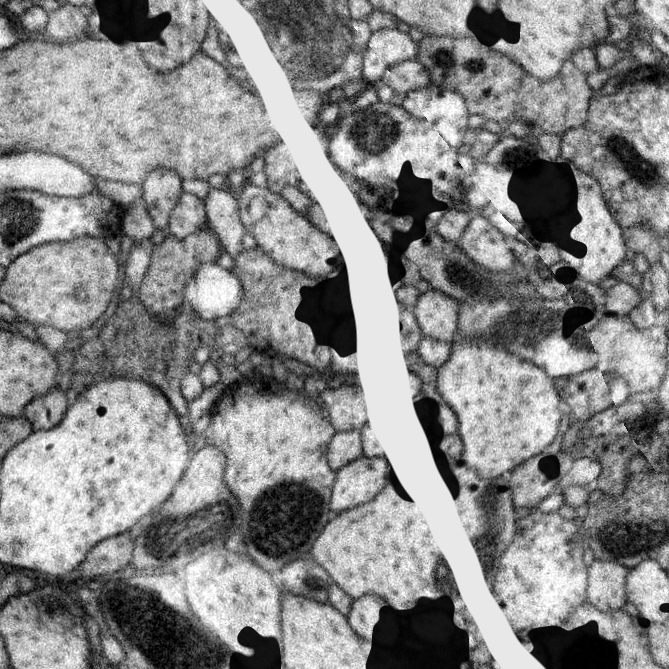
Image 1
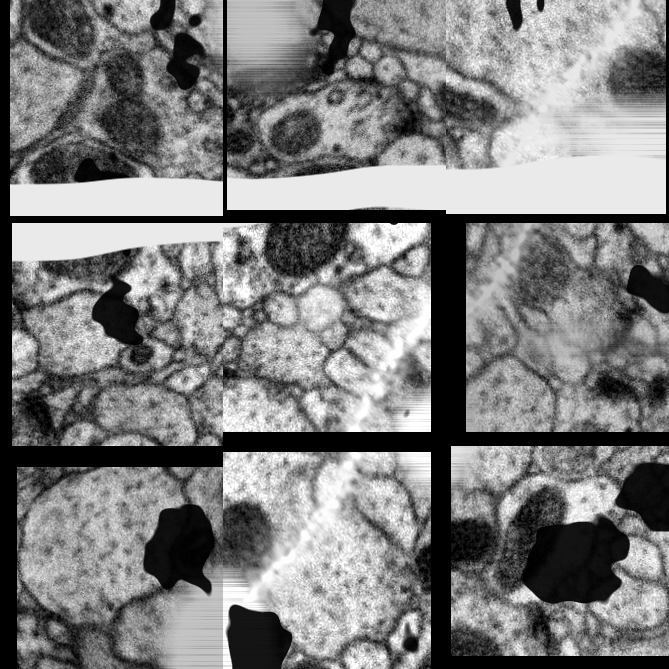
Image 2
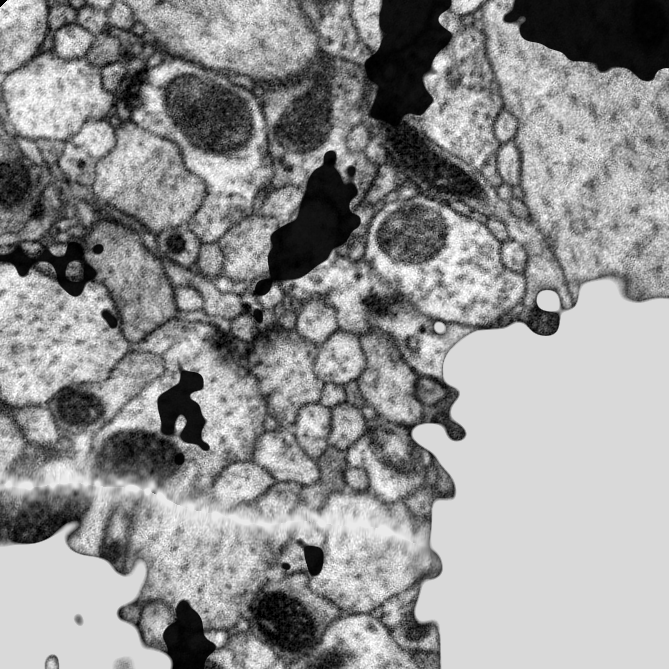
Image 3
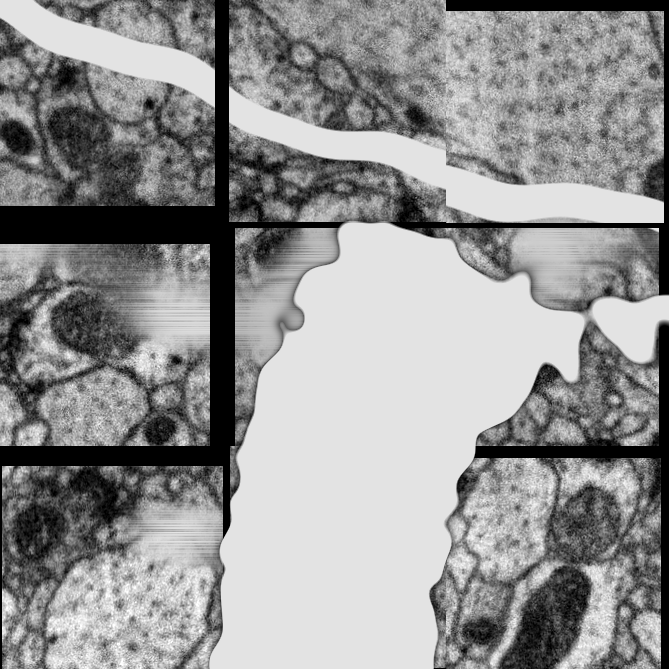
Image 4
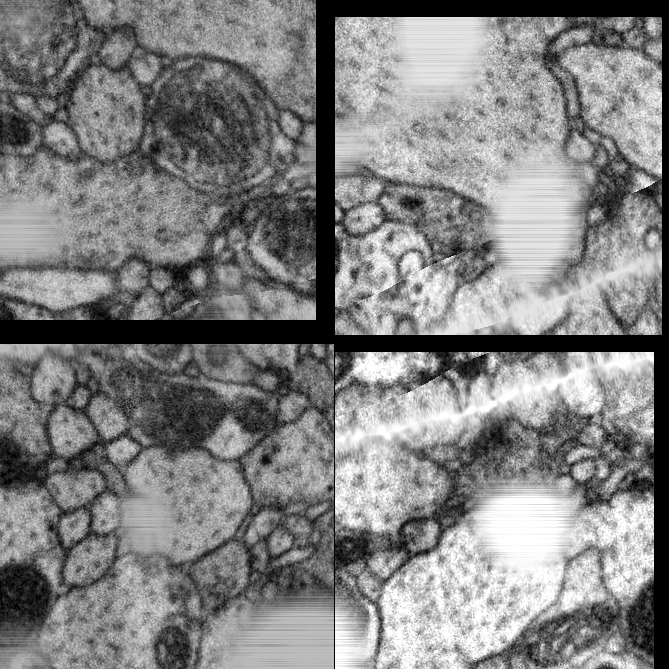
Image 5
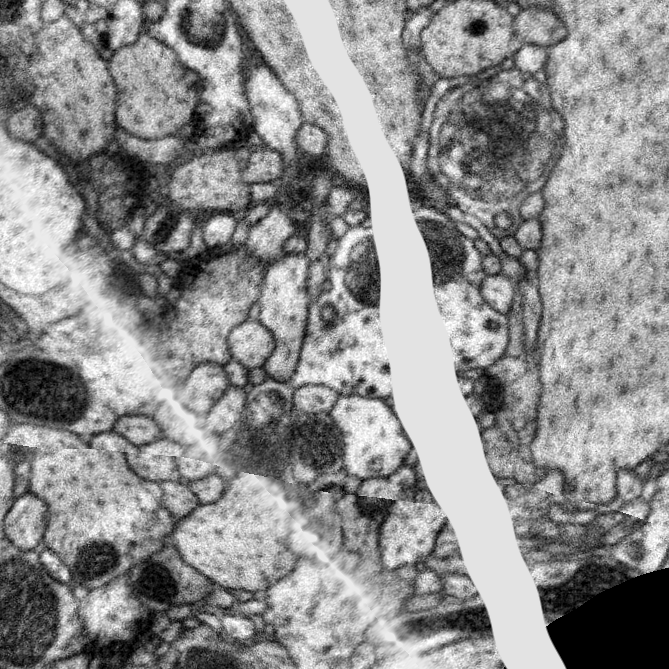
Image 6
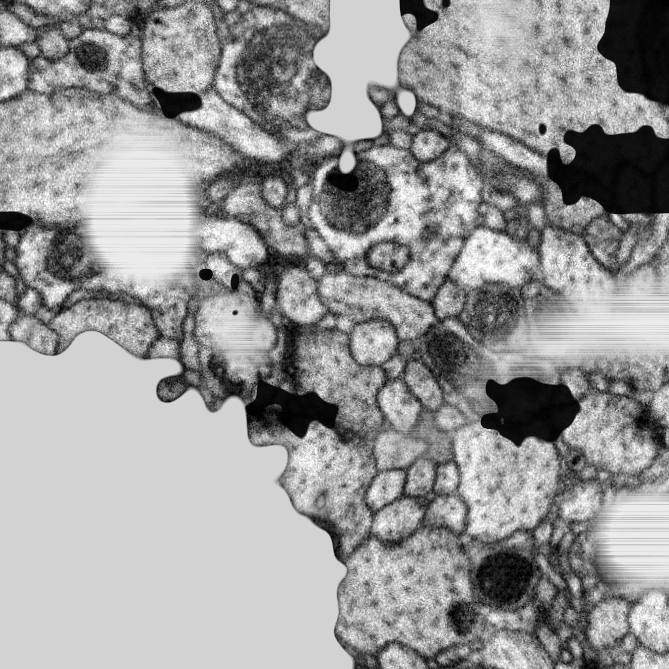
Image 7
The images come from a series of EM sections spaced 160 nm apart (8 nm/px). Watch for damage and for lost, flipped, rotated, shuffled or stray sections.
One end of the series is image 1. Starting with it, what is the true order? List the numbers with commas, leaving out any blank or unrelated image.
1, 5, 6, 7, 3, 2, 4

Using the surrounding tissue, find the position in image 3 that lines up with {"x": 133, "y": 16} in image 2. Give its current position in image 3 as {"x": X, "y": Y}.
{"x": 373, "y": 26}

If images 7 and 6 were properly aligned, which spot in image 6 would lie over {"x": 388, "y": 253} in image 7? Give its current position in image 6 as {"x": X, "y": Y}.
{"x": 332, "y": 318}

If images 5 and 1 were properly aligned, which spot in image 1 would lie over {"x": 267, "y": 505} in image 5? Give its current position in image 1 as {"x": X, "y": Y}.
{"x": 572, "y": 430}

